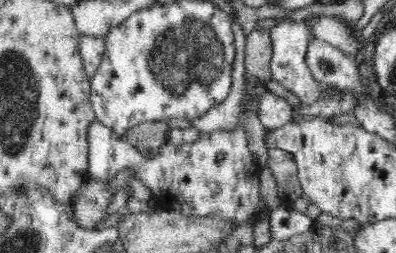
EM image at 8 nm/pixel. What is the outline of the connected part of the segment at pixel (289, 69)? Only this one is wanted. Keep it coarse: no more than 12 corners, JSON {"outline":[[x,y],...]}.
{"outline":[[280,18],[269,29],[269,79],[303,102],[321,83],[305,63],[310,26]]}

